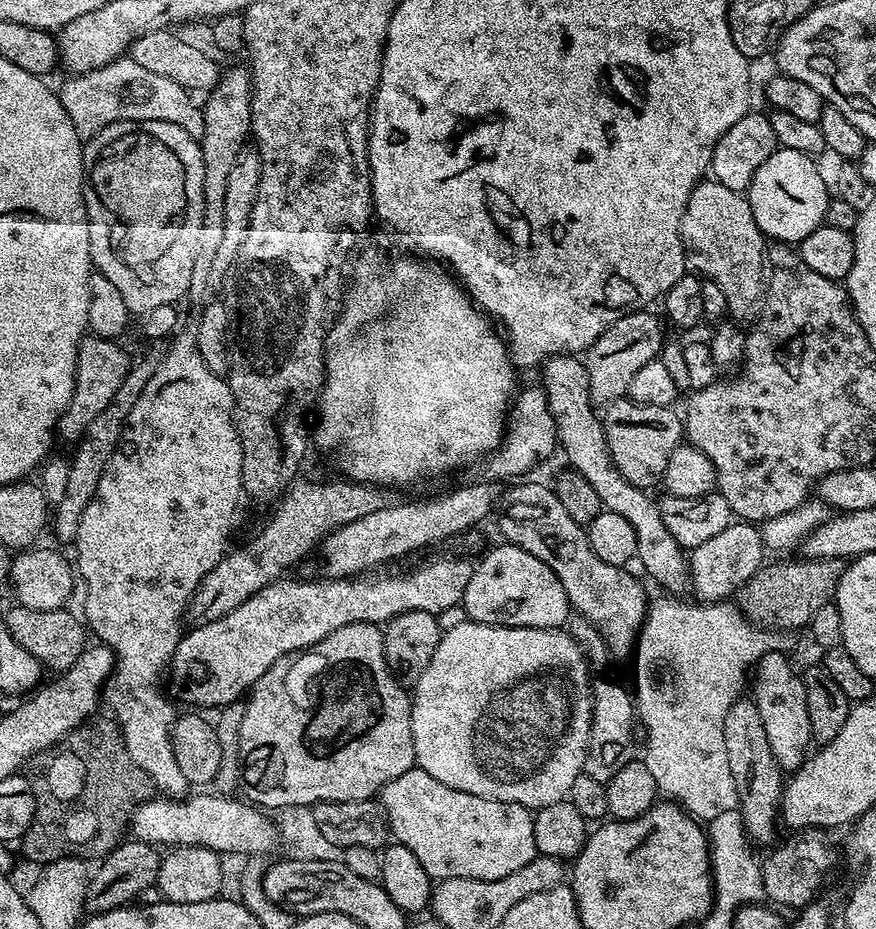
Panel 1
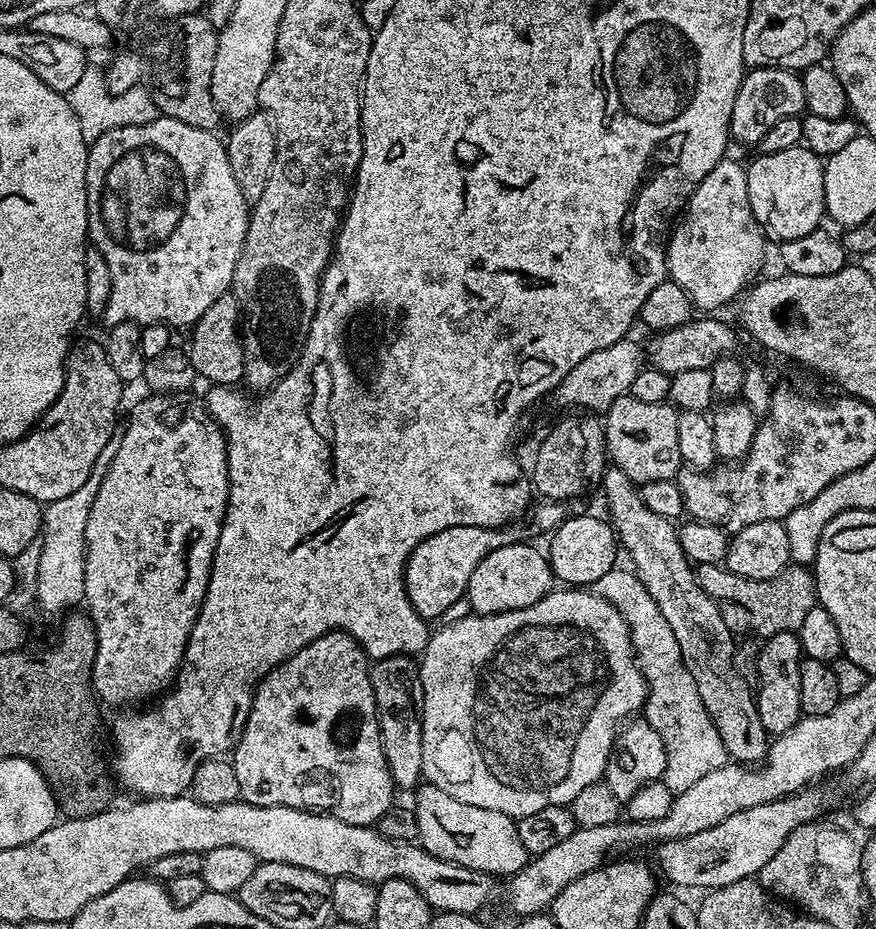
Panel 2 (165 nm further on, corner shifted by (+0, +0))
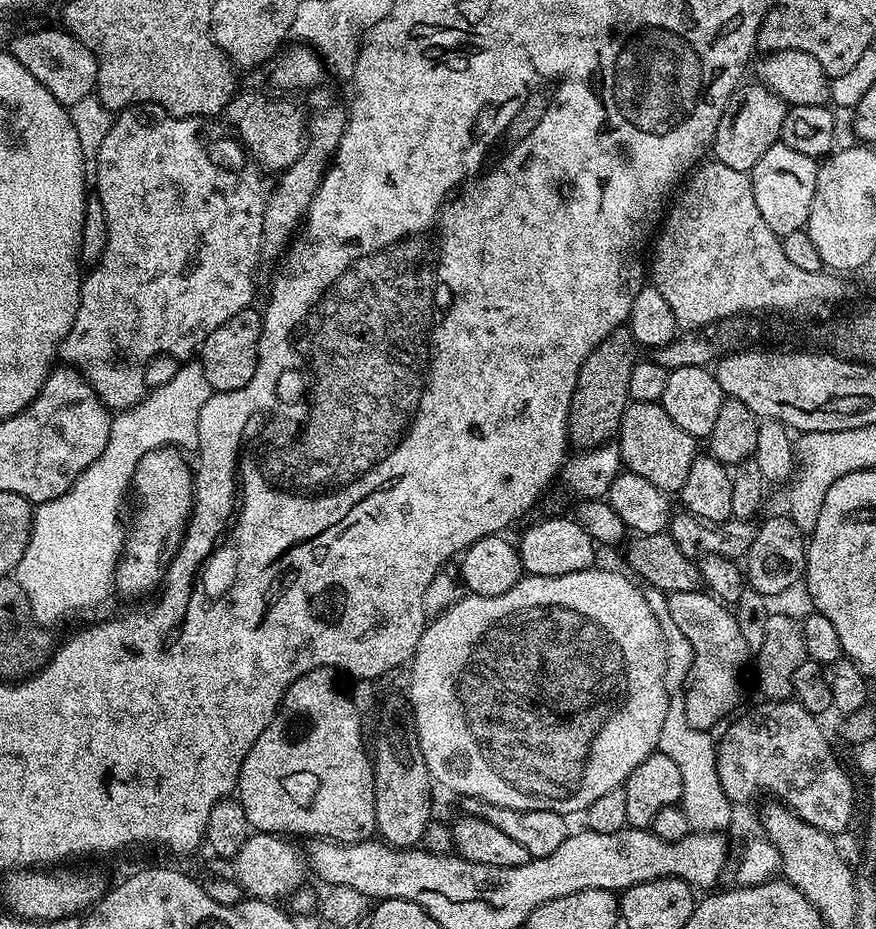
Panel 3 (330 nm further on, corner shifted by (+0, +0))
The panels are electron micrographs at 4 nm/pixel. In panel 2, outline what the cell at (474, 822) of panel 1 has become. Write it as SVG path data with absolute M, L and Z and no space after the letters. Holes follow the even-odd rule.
M424 782L415 789L418 843L431 856L458 866L466 866L475 872L486 872L493 878L511 878L523 870L530 857L522 838L518 838L518 826L511 816L498 810L482 810L482 806L470 806L450 798L446 790Z

